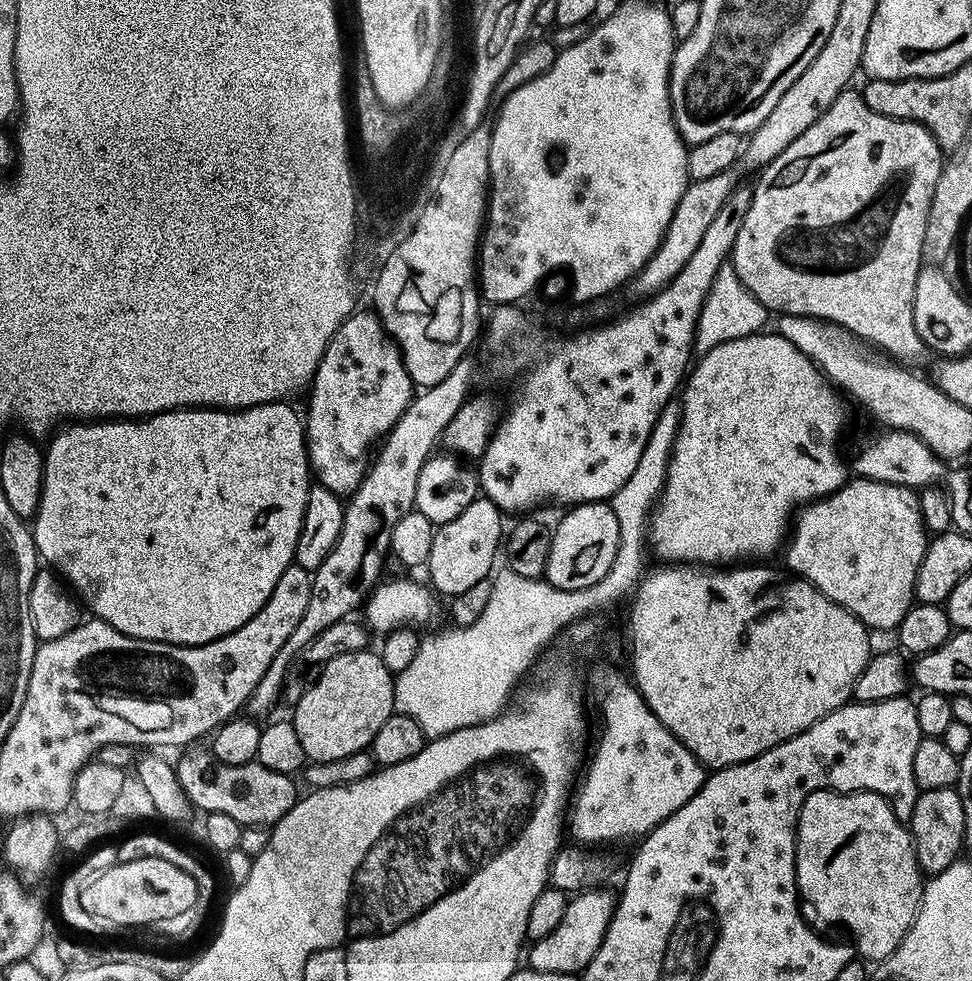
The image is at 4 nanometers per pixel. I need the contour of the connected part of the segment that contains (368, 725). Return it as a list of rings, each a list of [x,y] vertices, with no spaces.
[[[375,651],[338,654],[322,664],[312,685],[305,687],[290,719],[302,742],[305,757],[312,762],[334,762],[365,751],[394,711],[394,674]]]

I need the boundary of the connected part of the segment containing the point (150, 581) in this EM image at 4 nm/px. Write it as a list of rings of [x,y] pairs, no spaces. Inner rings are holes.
[[[288,402],[259,404],[239,410],[176,408],[172,412],[160,412],[147,418],[80,422],[72,426],[69,432],[59,432],[51,437],[52,445],[44,456],[44,485],[40,509],[34,517],[36,550],[45,565],[51,566],[73,589],[76,587],[80,591],[79,599],[84,604],[88,603],[92,611],[89,613],[95,619],[105,620],[122,634],[139,640],[205,644],[238,630],[238,626],[254,618],[254,614],[266,606],[270,594],[274,594],[274,586],[278,586],[278,578],[282,578],[282,570],[289,568],[296,559],[296,543],[302,530],[310,487],[306,424],[301,413],[299,416]]]

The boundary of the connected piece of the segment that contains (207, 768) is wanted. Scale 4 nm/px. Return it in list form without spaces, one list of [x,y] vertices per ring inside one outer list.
[[[211,751],[192,752],[184,756],[180,764],[175,765],[175,771],[181,789],[193,809],[201,810],[204,814],[217,812],[234,818],[241,826],[275,826],[296,805],[298,793],[296,793],[296,780],[286,774],[278,774],[276,770],[266,770],[266,766],[251,762],[244,765],[226,765],[213,759]]]

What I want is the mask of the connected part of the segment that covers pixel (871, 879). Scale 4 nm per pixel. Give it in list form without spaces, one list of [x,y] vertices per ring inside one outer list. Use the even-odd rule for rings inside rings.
[[[812,792],[800,807],[796,823],[796,890],[816,908],[840,908],[840,920],[852,931],[859,955],[865,961],[882,962],[898,950],[920,909],[922,873],[911,831],[876,792]]]

